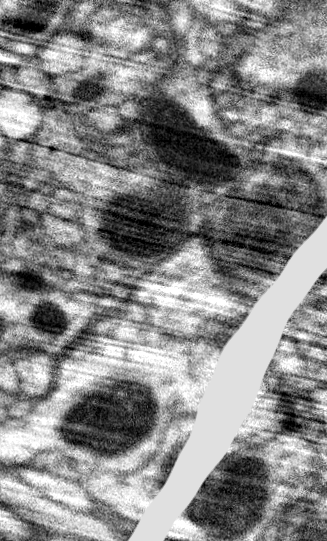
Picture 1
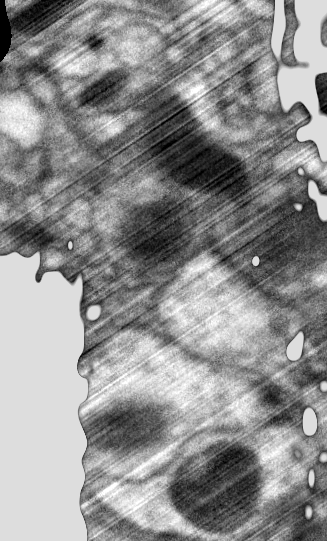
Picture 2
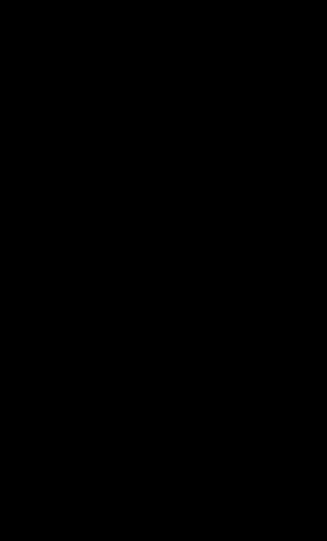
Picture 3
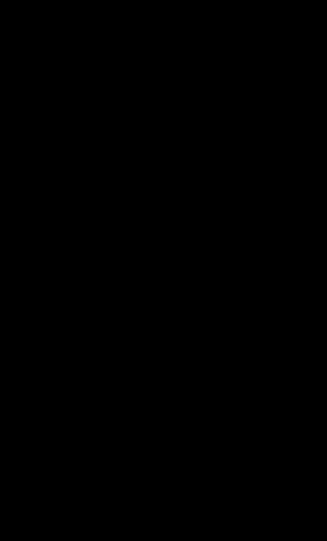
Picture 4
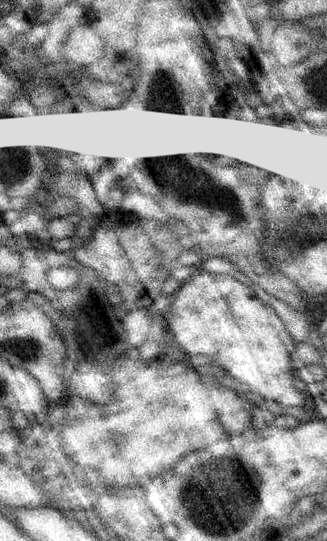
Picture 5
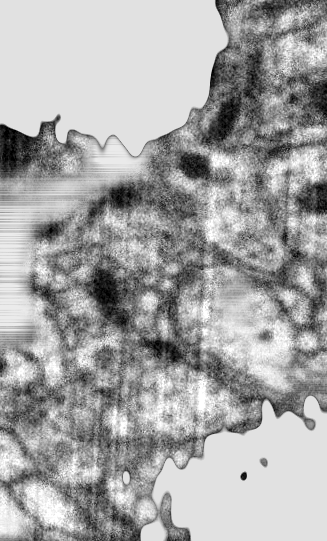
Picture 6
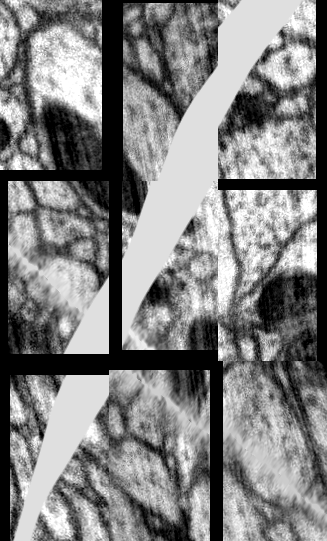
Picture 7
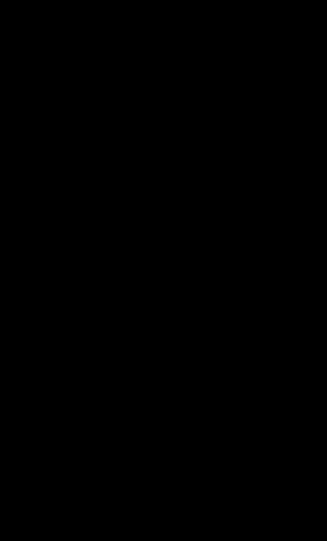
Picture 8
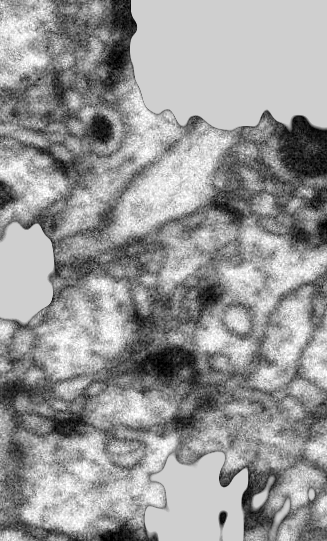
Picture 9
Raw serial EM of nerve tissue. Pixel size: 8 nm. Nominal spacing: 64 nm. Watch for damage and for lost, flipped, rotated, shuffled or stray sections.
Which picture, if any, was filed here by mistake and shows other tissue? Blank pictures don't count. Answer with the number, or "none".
7

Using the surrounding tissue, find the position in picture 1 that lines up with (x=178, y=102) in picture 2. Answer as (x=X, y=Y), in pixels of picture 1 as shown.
(x=168, y=95)

